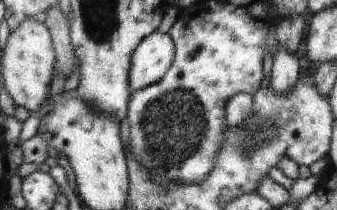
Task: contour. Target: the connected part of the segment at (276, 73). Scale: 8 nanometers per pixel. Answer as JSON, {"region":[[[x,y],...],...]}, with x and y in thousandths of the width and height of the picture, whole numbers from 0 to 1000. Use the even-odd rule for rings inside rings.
{"region":[[[837,224],[813,243],[798,414],[816,448],[864,429],[890,352],[893,324],[875,248]]]}

